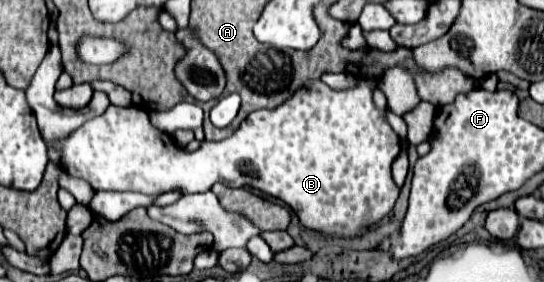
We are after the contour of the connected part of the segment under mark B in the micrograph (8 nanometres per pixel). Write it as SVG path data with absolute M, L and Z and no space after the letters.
M362 77L354 87L334 91L322 81L312 81L310 89L298 89L298 93L280 107L252 111L232 137L216 143L204 141L202 147L192 153L184 151L170 135L156 129L146 111L116 105L110 105L102 117L86 121L86 125L56 147L64 153L64 169L88 181L94 191L136 191L144 195L178 191L180 195L192 195L208 191L216 181L230 183L244 177L244 187L260 189L288 203L304 227L320 231L322 235L354 237L362 229L378 223L394 207L400 193L390 177L390 165L400 153L400 139L390 127L386 111L378 109L372 101L376 85L378 81L374 77Z

